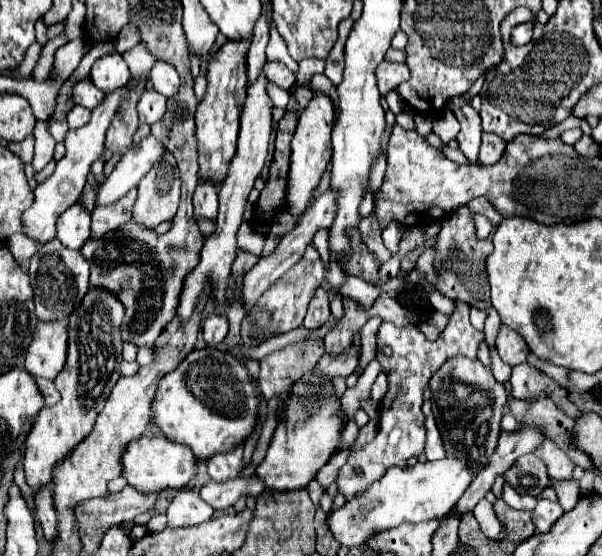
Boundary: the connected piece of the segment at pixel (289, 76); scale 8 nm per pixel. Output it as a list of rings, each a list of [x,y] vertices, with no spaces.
[[[267,61],[263,67],[263,73],[269,81],[273,81],[281,89],[291,89],[295,85],[295,73],[291,73],[283,63],[279,61]]]

